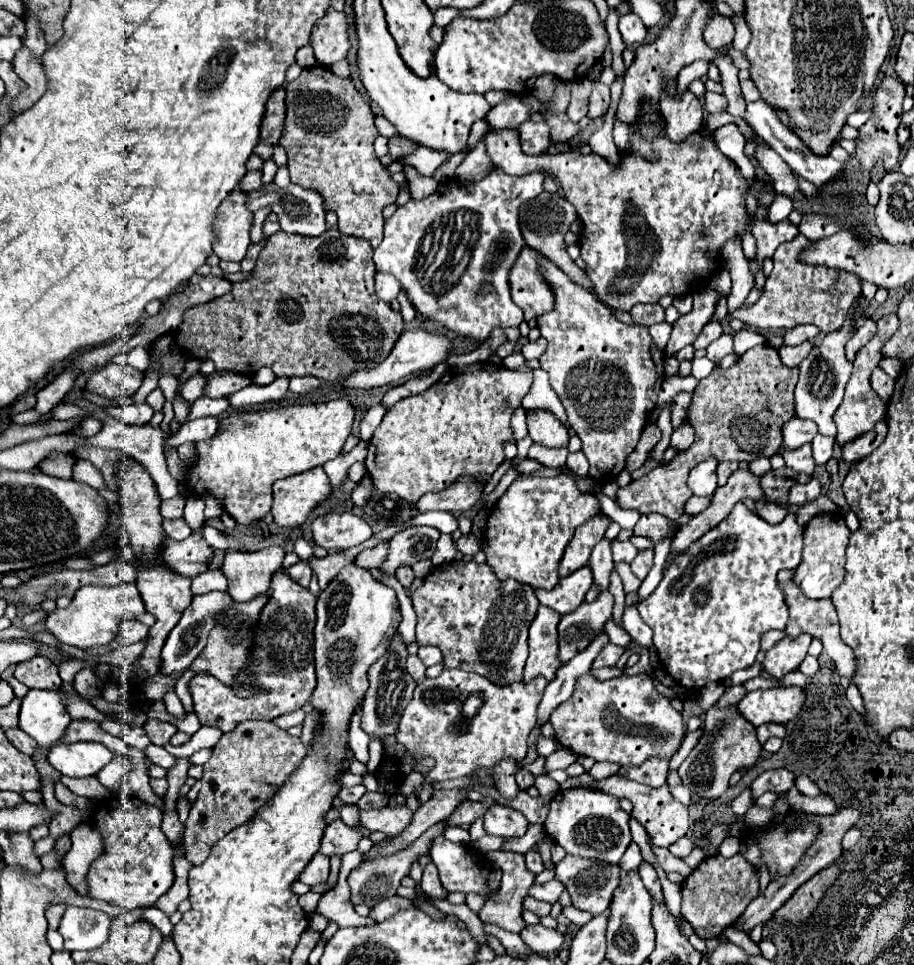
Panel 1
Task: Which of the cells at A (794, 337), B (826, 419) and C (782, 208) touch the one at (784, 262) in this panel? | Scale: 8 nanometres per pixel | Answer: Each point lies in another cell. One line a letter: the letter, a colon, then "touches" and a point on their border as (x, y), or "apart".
A: touches (803, 324)
B: touches (844, 318)
C: apart

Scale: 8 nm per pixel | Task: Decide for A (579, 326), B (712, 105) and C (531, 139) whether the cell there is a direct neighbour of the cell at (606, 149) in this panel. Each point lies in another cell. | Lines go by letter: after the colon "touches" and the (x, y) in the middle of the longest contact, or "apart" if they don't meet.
A: apart
B: apart
C: apart

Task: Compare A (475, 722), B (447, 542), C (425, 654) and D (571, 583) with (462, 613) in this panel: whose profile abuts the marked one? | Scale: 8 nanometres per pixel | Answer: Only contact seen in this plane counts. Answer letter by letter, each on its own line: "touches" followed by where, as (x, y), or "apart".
A: touches (482, 675)
B: touches (444, 562)
C: touches (438, 647)
D: touches (536, 597)

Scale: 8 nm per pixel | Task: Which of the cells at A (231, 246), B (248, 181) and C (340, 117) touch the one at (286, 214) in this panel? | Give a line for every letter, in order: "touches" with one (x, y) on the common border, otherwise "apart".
A: touches (246, 206)
B: touches (254, 189)
C: touches (314, 191)

